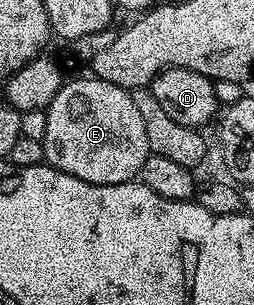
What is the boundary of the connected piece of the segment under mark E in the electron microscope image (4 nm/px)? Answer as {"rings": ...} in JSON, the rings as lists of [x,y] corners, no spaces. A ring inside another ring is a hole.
{"rings":[[[95,77],[67,80],[45,113],[45,162],[83,182],[113,185],[135,180],[142,164],[151,156],[146,126],[132,93],[105,80]]]}

